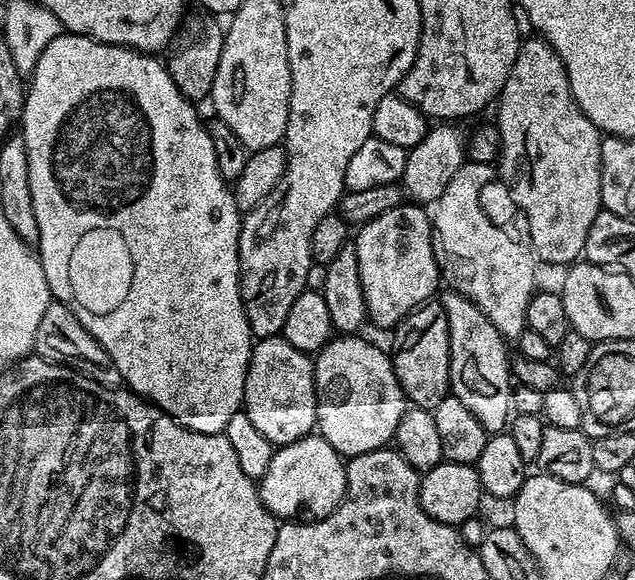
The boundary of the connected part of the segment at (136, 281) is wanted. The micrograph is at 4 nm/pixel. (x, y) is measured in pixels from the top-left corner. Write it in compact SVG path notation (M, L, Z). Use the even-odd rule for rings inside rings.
M63 34L44 46L34 73L28 78L20 135L28 150L28 186L32 190L32 207L36 210L38 227L36 251L42 262L44 278L48 278L51 297L57 303L68 306L84 330L100 342L129 391L164 410L190 432L222 434L232 414L243 411L242 399L252 347L252 333L242 305L238 274L238 243L243 213L238 211L231 185L216 166L212 140L208 138L203 117L198 117L194 108L197 107L180 94L180 90L176 90L176 82L172 82L161 59L133 48L119 48L117 44L100 44L88 36Z

